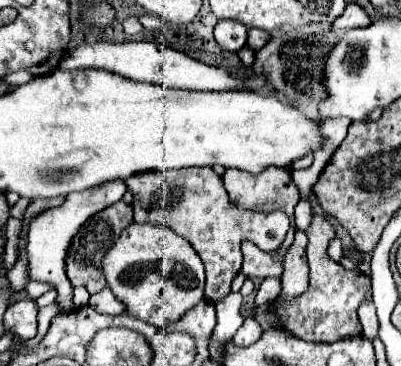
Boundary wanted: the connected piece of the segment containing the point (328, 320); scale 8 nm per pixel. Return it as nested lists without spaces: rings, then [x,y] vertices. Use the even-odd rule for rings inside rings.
[[[313,216],[305,232],[309,238],[305,250],[309,262],[309,288],[303,296],[279,304],[277,312],[281,316],[281,329],[289,330],[293,336],[299,336],[301,340],[313,340],[313,342],[337,342],[347,336],[359,336],[361,324],[357,318],[357,306],[371,292],[369,276],[345,270],[339,262],[333,262],[327,256],[327,246],[335,238],[335,230],[325,220],[325,216]],[[313,266],[317,266],[315,274]]]

